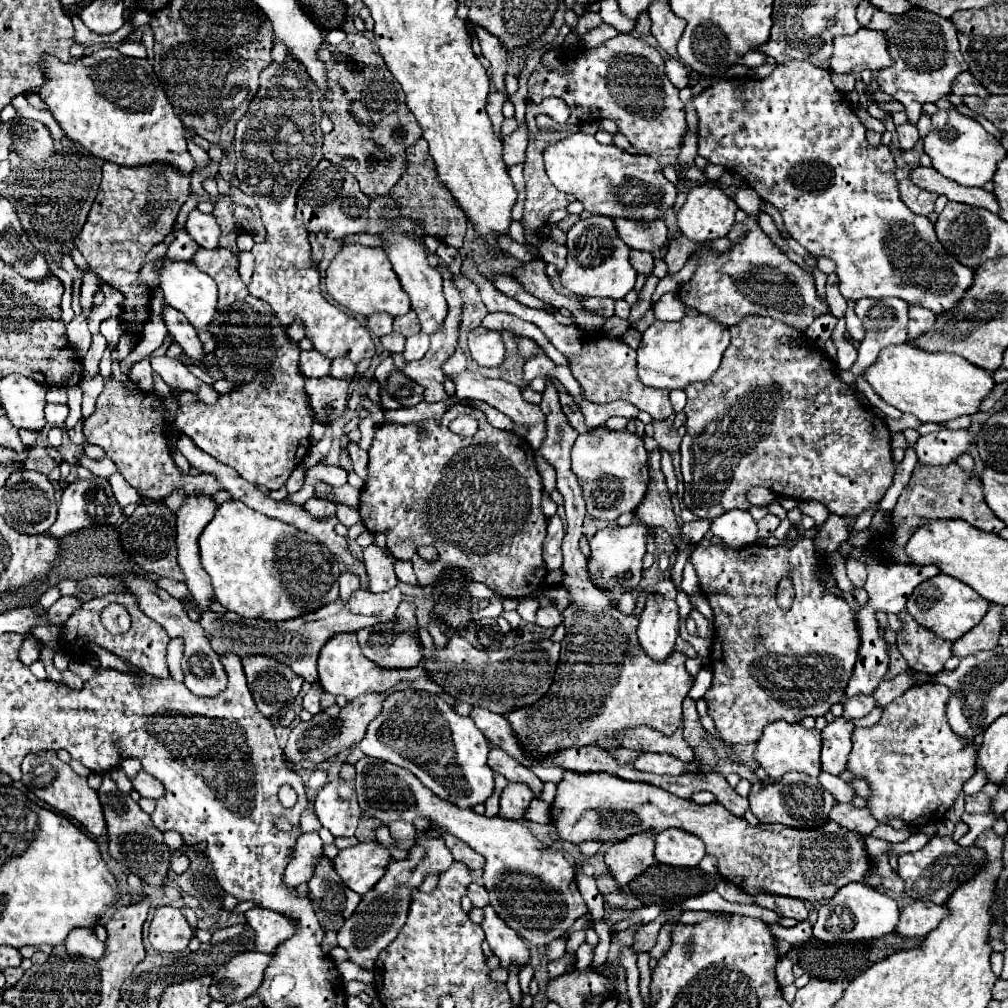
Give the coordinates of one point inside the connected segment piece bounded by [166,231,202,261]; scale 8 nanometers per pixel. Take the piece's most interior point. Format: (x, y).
(183, 247)

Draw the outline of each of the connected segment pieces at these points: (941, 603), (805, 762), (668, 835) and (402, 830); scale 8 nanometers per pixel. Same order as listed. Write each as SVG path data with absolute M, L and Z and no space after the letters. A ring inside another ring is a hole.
M944 573L920 583L908 599L908 613L914 617L914 621L922 627L932 629L936 635L940 635L942 639L948 639L948 641L960 639L974 625L978 625L980 619L986 615L988 607L990 607L990 603L986 599L982 599L980 595L976 595L976 591L972 591L972 587L968 587L966 583L960 583L958 579L944 575Z
M786 721L770 723L758 741L754 759L760 763L760 767L764 767L764 771L772 779L780 779L788 771L798 771L798 773L818 777L820 773L820 731L804 729L800 723L794 723L794 725Z
M670 827L658 833L654 855L656 861L666 865L696 867L706 855L706 851L704 851L704 843L696 835Z
M396 821L396 823L390 823L390 835L394 839L394 845L400 849L400 851L408 851L414 843L414 835L416 835L416 829L414 825L410 823L404 823L404 821Z

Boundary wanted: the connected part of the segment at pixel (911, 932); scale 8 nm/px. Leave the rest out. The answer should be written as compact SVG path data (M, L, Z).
M914 901L908 903L900 915L896 933L902 937L922 937L928 935L942 919L950 915L946 905L934 905L932 901Z

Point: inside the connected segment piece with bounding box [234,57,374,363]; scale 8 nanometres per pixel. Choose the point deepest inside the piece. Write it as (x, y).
(278, 142)

